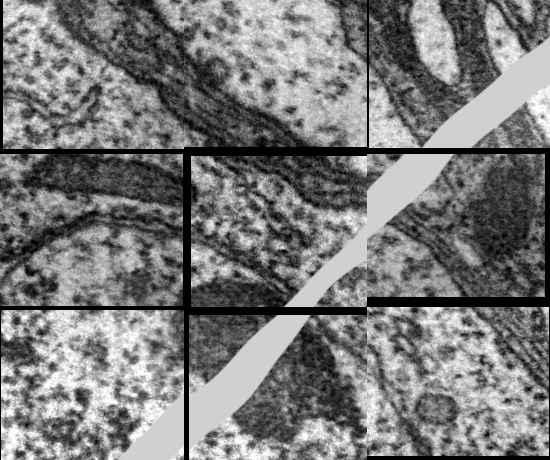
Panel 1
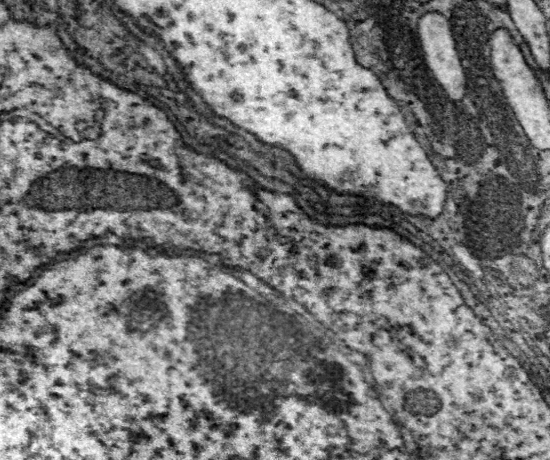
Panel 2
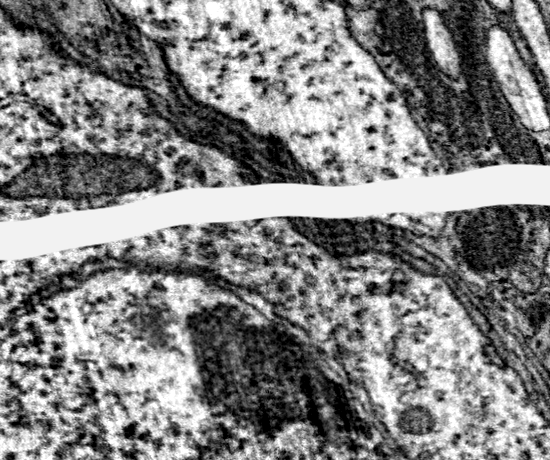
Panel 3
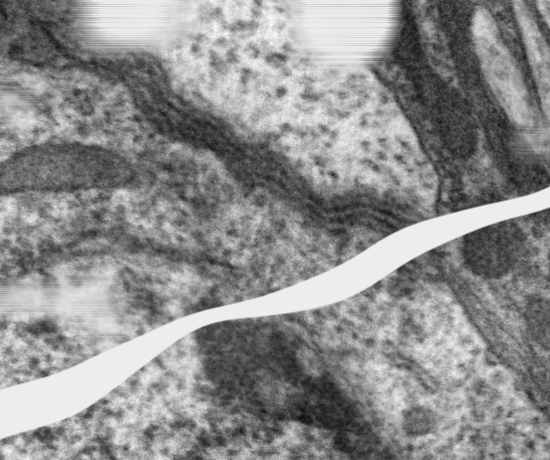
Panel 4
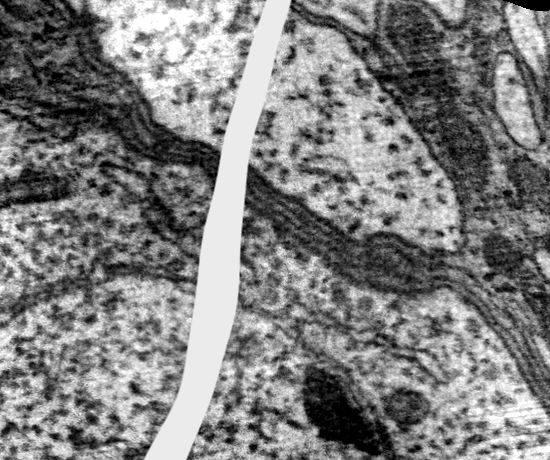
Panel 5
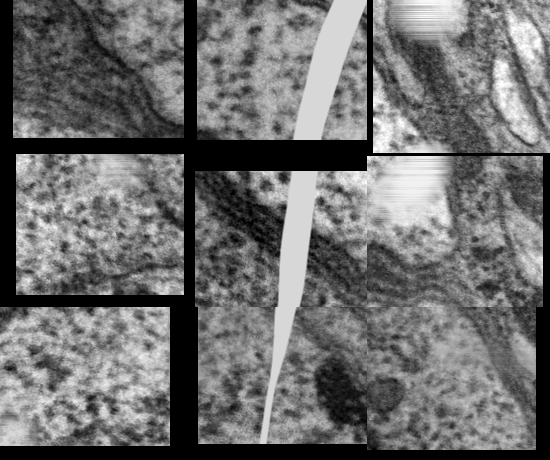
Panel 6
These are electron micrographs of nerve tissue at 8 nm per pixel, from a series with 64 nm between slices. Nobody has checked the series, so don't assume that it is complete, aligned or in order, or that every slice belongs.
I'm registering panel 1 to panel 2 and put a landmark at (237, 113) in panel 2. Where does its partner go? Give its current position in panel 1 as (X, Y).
(220, 87)

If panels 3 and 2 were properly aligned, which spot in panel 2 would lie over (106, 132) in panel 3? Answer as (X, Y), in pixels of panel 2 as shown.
(107, 146)

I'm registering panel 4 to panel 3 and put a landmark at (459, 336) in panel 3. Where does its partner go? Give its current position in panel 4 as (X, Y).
(464, 338)

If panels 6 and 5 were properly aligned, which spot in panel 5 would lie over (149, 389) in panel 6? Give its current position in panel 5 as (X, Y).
(147, 399)

